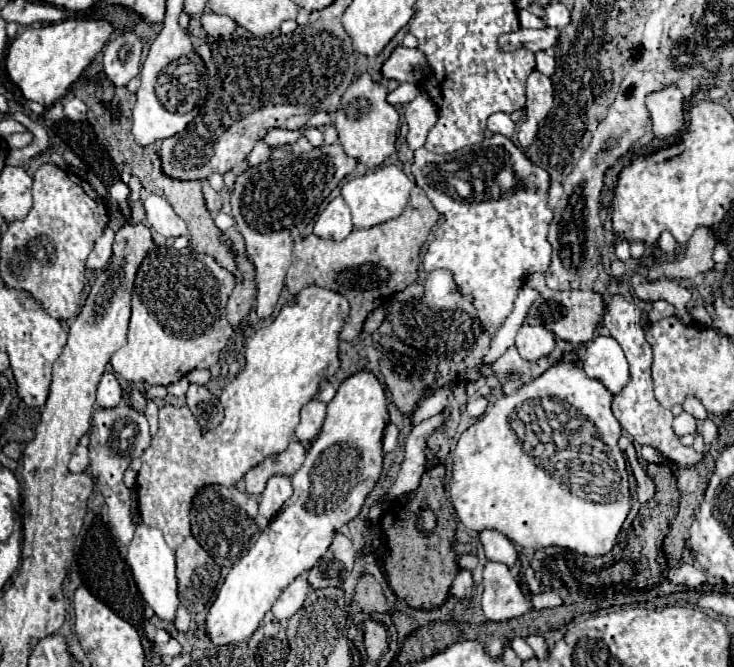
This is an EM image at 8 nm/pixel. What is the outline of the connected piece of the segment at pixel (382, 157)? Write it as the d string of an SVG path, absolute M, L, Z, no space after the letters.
M363 74L355 84L347 88L339 110L335 112L335 128L343 150L347 156L355 158L367 168L383 164L395 152L397 126L399 112L387 102L387 88L383 88L379 82L373 82L369 74Z

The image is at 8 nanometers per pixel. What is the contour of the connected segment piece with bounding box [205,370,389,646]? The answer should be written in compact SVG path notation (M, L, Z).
M359 370L351 374L347 380L341 382L335 398L327 406L327 418L319 432L319 436L313 440L307 458L303 466L291 476L293 480L293 496L285 502L281 512L269 522L269 526L261 532L255 546L233 564L227 578L223 580L215 602L211 604L207 618L205 618L205 632L215 646L225 644L241 644L243 640L251 638L251 634L257 630L263 616L271 610L275 600L281 596L281 592L305 570L313 568L317 560L327 552L327 548L333 542L333 536L345 526L349 520L353 520L367 494L373 490L381 476L383 466L383 432L389 422L387 412L387 396L379 380L369 370Z

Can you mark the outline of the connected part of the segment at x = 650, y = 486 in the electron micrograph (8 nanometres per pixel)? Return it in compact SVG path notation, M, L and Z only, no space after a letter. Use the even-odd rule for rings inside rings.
M629 446L629 448L625 450L625 456L627 456L629 466L631 466L631 472L633 472L635 480L637 480L637 498L639 498L639 502L647 502L647 500L655 494L655 484L653 484L653 480L645 474L645 470L639 466L633 446Z

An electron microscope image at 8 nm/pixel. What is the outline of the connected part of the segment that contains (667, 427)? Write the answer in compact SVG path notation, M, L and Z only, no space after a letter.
M615 294L611 298L611 302L605 308L605 316L603 322L609 324L611 336L615 340L619 340L619 346L623 348L629 368L631 368L631 380L629 384L613 396L613 414L619 420L621 428L637 442L637 444L649 444L653 448L657 448L665 458L673 460L679 466L687 466L687 464L697 464L703 460L703 454L695 452L693 448L687 448L679 442L679 438L673 434L671 430L671 422L673 422L673 414L671 410L663 408L655 396L653 396L653 380L651 380L651 346L645 340L643 328L639 324L641 320L641 308L635 302L625 300L625 296Z

